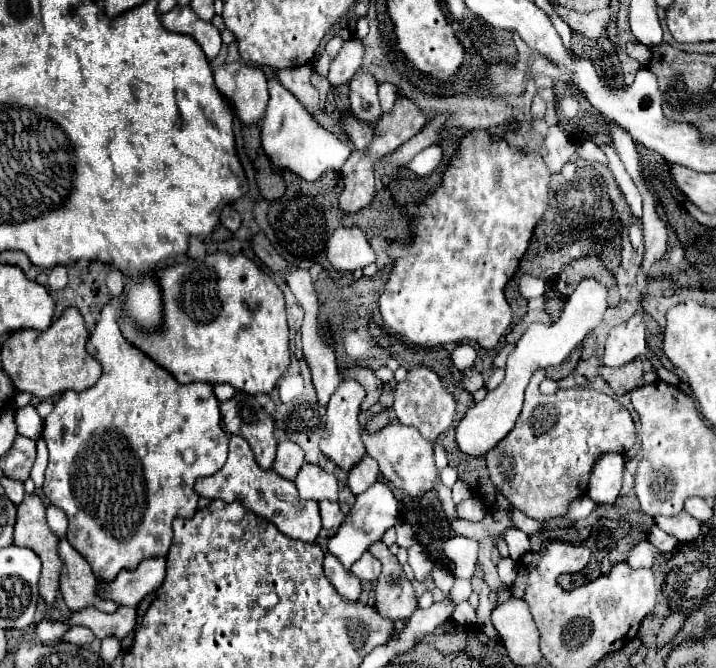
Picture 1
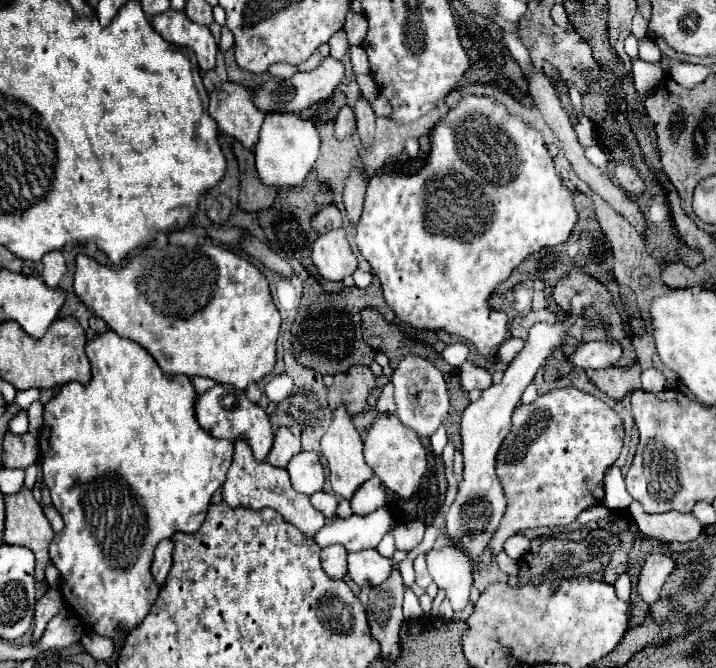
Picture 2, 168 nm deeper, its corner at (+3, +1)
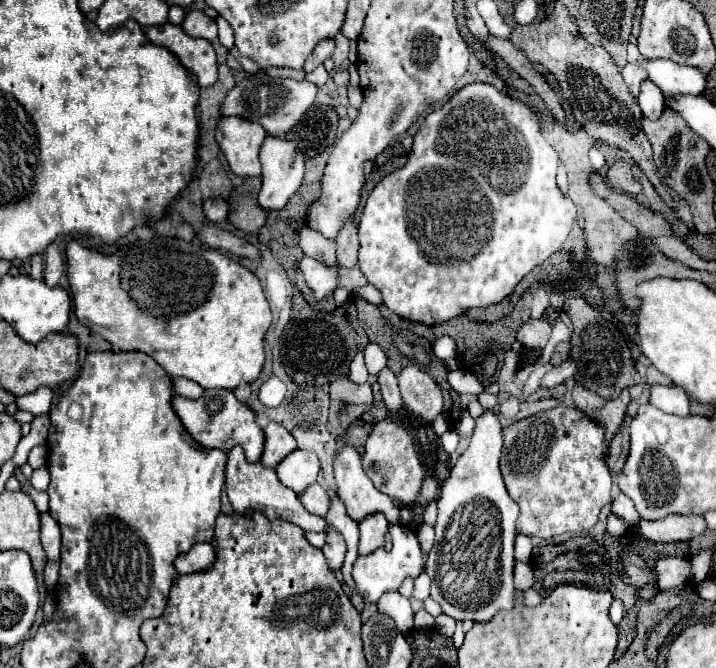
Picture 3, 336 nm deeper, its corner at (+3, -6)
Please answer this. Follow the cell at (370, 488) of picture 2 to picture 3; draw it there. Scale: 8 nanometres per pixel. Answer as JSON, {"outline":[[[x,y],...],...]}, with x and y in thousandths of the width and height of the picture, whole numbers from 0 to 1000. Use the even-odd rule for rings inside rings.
{"outline":[[[517,771],[503,783],[503,813],[500,828],[517,831],[520,825],[536,819],[536,801],[542,798],[542,783],[536,771]]]}

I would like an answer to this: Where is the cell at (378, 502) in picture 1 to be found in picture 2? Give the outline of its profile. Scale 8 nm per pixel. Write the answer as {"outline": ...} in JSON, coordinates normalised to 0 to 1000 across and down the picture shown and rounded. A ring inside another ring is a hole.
{"outline":[[[528,760],[514,772],[486,772],[466,775],[453,784],[453,790],[439,802],[447,820],[475,814],[486,826],[503,826],[508,820],[525,820],[536,799],[547,790],[547,772],[539,760]]]}

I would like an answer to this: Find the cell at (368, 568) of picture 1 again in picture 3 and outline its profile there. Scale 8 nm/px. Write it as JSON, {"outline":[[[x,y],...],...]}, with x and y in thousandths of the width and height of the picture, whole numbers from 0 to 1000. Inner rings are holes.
{"outline":[[[559,786],[559,789],[545,789],[545,798],[547,798],[547,822],[545,825],[531,822],[511,834],[500,834],[494,843],[492,864],[497,870],[500,888],[506,891],[506,897],[511,903],[525,903],[534,894],[534,888],[539,888],[539,885],[556,885],[567,864],[581,867],[592,855],[589,825],[587,825],[578,795]]]}

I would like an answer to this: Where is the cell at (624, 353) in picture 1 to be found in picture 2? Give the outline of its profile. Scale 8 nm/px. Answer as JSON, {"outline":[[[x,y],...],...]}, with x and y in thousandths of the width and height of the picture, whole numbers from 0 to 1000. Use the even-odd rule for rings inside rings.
{"outline":[[[830,509],[830,512],[818,512],[813,518],[807,518],[807,524],[793,533],[793,539],[802,548],[810,551],[827,551],[827,554],[841,554],[849,548],[858,548],[858,542],[866,536],[866,518],[855,515],[855,512],[841,512],[841,509]]]}

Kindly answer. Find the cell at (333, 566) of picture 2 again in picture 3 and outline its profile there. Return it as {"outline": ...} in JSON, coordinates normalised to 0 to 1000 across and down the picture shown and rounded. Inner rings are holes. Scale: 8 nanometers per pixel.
{"outline":[[[455,786],[455,798],[458,798],[458,807],[455,807],[453,819],[450,819],[450,828],[455,831],[461,852],[469,855],[469,852],[478,849],[480,828],[483,828],[483,810],[464,786]]]}

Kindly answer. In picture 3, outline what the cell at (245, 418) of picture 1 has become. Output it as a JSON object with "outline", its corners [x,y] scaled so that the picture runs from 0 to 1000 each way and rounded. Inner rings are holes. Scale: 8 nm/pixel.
{"outline":[[[302,582],[302,585],[285,585],[279,597],[257,597],[251,591],[240,594],[240,612],[246,615],[249,627],[254,630],[257,642],[288,672],[310,672],[321,675],[327,666],[338,666],[346,693],[360,693],[369,672],[369,648],[366,639],[358,633],[355,618],[327,594],[324,585]]]}

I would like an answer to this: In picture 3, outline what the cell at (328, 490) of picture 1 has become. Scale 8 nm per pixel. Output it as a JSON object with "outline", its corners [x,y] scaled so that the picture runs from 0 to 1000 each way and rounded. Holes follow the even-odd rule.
{"outline":[[[413,672],[408,675],[408,681],[399,681],[383,705],[394,726],[419,738],[425,735],[425,729],[441,723],[441,714],[447,708],[447,690],[439,678]]]}

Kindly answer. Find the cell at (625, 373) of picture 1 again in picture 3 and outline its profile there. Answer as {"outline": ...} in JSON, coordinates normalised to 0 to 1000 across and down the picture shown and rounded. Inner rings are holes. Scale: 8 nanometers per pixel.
{"outline":[[[804,576],[802,585],[799,585],[799,597],[802,597],[804,612],[816,615],[827,630],[841,633],[841,639],[846,642],[846,651],[844,651],[844,681],[849,681],[855,657],[860,654],[860,648],[863,648],[863,642],[866,642],[866,636],[872,630],[874,609],[880,603],[877,585],[872,582],[863,597],[846,600],[846,597],[835,594],[832,588]]]}

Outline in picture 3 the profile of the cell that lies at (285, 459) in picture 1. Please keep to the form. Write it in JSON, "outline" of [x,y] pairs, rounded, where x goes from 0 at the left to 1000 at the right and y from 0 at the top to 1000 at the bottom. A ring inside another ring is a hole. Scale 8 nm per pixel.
{"outline":[[[374,633],[369,639],[369,678],[363,693],[369,693],[372,699],[385,699],[385,693],[391,693],[391,687],[405,681],[411,672],[413,660],[397,639],[391,639],[388,633]]]}

